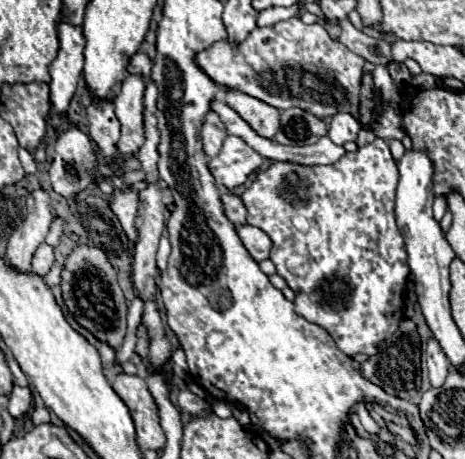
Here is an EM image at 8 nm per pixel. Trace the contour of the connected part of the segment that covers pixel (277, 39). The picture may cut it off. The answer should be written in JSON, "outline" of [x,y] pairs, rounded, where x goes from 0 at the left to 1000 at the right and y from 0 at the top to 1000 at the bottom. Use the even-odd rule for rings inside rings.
{"outline":[[[628,37],[619,46],[602,46],[585,59],[551,59],[520,94],[499,98],[490,85],[460,94],[452,107],[434,111],[422,124],[422,137],[469,181],[469,185],[486,185],[499,194],[512,194],[529,207],[542,207],[594,237],[624,237],[624,233],[645,233],[654,242],[667,242],[671,251],[680,251],[684,259],[701,259],[714,255],[723,246],[753,246],[753,251],[770,251],[770,233],[774,233],[774,163],[778,163],[778,146],[783,146],[783,129],[770,124],[766,115],[748,111],[731,89],[710,85],[710,76],[701,72],[701,63],[688,50],[675,54],[658,54],[649,50],[641,37]],[[572,146],[572,194],[563,181],[563,159]]]}

